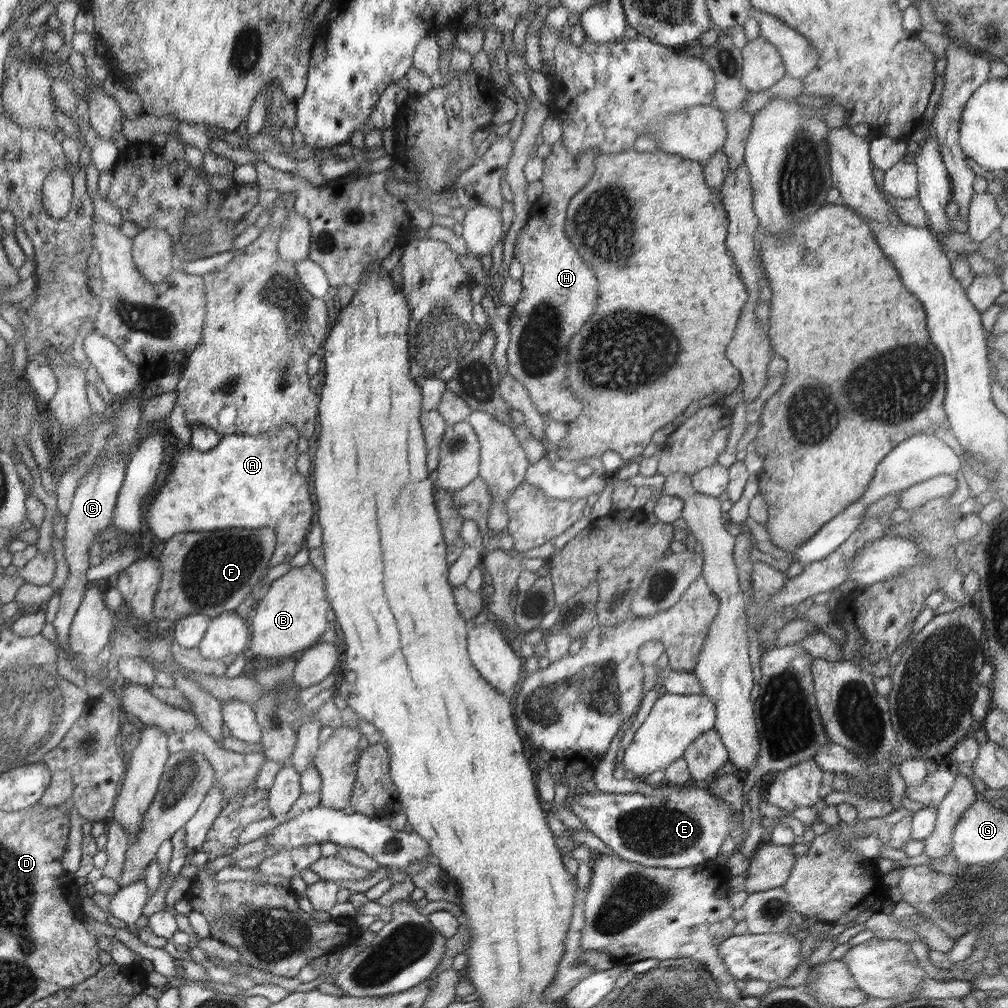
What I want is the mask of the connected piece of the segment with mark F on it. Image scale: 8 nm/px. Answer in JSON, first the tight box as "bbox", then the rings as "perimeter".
{"bbox":[154,528,276,623],"perimeter":[[[226,528],[176,534],[165,542],[160,554],[163,576],[154,613],[173,623],[188,615],[213,618],[220,612],[234,611],[266,572],[268,560],[275,554],[274,546],[276,532],[272,528]]]}

